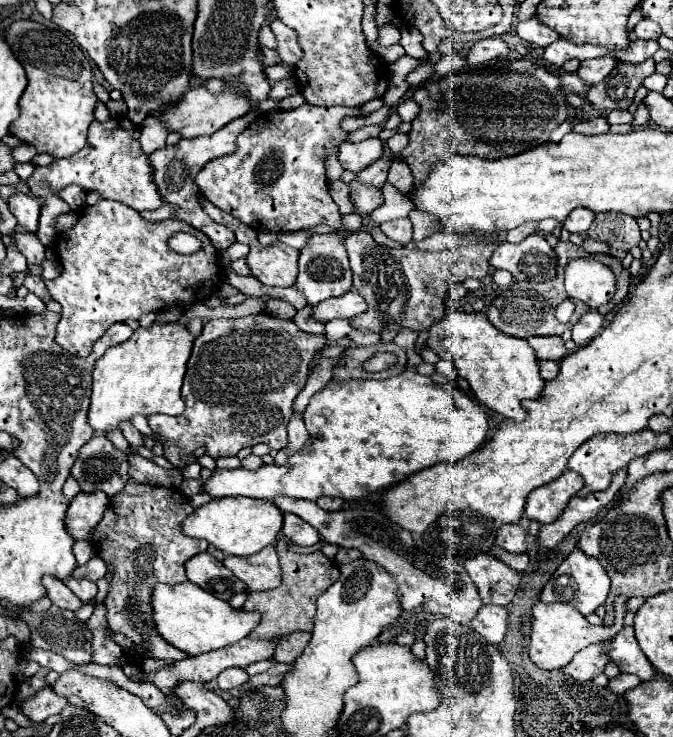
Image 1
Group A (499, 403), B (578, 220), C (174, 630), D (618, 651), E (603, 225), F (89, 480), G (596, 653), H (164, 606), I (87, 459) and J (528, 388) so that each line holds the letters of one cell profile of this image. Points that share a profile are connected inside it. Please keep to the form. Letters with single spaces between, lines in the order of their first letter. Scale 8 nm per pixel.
A J
B
C H
D
E
F I
G

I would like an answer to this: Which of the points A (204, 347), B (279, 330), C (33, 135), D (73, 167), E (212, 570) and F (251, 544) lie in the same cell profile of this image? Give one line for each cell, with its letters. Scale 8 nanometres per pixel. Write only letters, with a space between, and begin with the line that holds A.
A B
C
D
E
F

